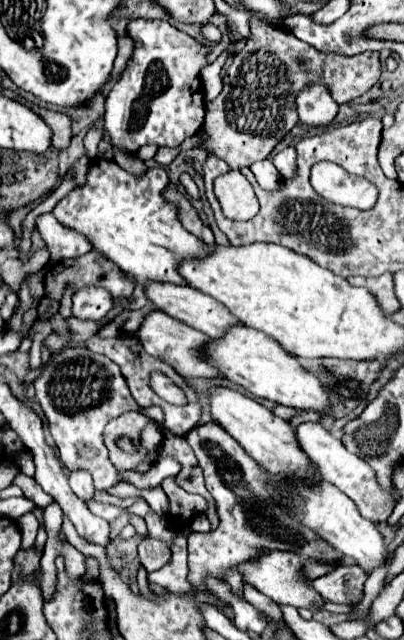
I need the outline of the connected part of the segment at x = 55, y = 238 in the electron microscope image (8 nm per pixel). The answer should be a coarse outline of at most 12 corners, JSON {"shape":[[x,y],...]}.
{"shape":[[51,213],[35,219],[51,261],[73,259],[93,249],[81,233]]}

